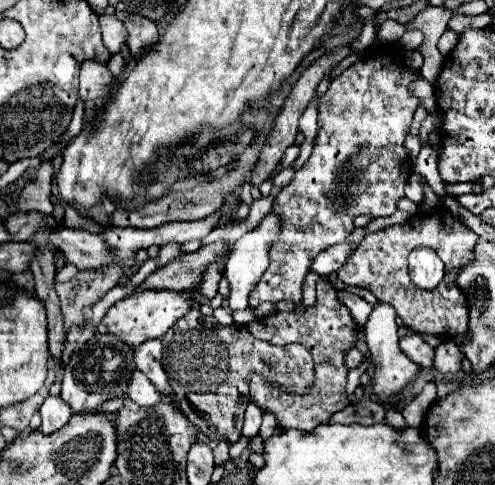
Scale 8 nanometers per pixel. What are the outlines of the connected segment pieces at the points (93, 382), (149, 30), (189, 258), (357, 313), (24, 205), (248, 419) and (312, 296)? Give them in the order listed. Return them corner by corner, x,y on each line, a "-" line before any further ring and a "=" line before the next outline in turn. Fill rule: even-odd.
99,335
87,341
79,351
75,351
65,365
63,375
63,387
61,387
61,399
65,399
75,413
81,413
83,409
95,409
105,403
103,397
127,397
127,383
131,381
131,375
135,371
135,349
129,347
125,341
121,341
117,335
-
107,365
123,365
117,371
109,371
=
129,15
123,21
123,25
127,29
127,47
129,47
131,55
135,55
135,57
159,41
157,25
147,17
=
217,241
201,247
195,253
185,253
183,257
173,259
167,265
153,271
153,275
149,275
141,285
137,285
133,293
143,293
149,289
173,289
173,291
189,289
193,287
193,283
197,283
201,271
205,271
211,259
215,259
217,255
221,255
221,251
227,249
229,249
227,241
=
337,289
337,299
351,309
351,315
355,317
355,321
357,321
359,325
365,325
369,313
371,313
371,309
373,309
365,299
361,299
361,297
345,291
345,289
=
43,159
41,165
35,169
35,177
25,183
21,195
21,211
37,211
41,215
53,215
51,177
53,177
53,161
=
249,403
245,411
245,425
243,425
243,435
245,437
255,437
261,427
261,409
257,403
=
309,272
303,284
302,299
299,302
300,305
309,307
316,301
316,283
320,279
320,276
316,273

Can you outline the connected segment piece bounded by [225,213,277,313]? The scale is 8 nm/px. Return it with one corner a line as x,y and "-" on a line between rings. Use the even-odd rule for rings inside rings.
269,213
269,215
265,215
265,219
251,233
243,235
237,243
233,243
231,255
229,255
227,265
225,265
225,279
229,281
227,303
229,303
229,309
233,313
243,311
243,309
249,307
247,305
249,293
259,283
261,275
265,273
265,269
269,265
269,243
273,243
273,239
277,239
277,217
273,213

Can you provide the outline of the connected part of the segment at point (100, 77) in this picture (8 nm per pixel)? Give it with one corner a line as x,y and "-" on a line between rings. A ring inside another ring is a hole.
87,59
85,63
81,63
79,95
83,101
95,101
99,97
105,97
105,91
111,81
113,81
113,75
103,61

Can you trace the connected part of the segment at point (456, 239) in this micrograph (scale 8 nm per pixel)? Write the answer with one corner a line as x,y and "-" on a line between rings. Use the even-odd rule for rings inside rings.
437,207
431,213
417,213
402,225
391,225
365,237
359,247
347,257
345,265
337,271
337,277
345,285
369,289
379,301
395,307
403,323
415,333
453,339
455,335
463,335
467,331
467,299
461,295
459,287
453,285
453,277
457,273
457,267
465,265
473,257
475,243
477,235
469,227
455,219
447,209
-
415,247
432,248
445,263
445,277
437,285
437,291
421,291
409,279
407,255

